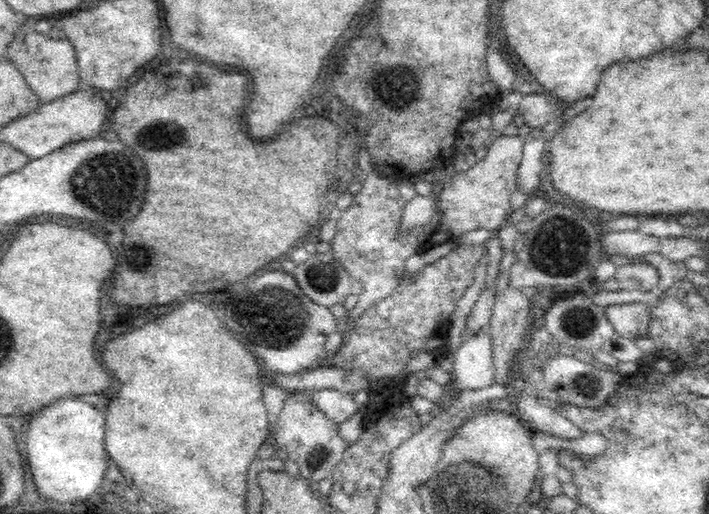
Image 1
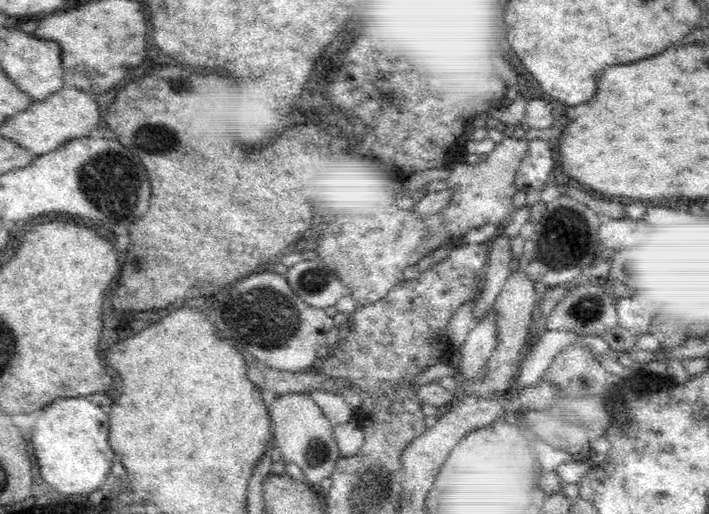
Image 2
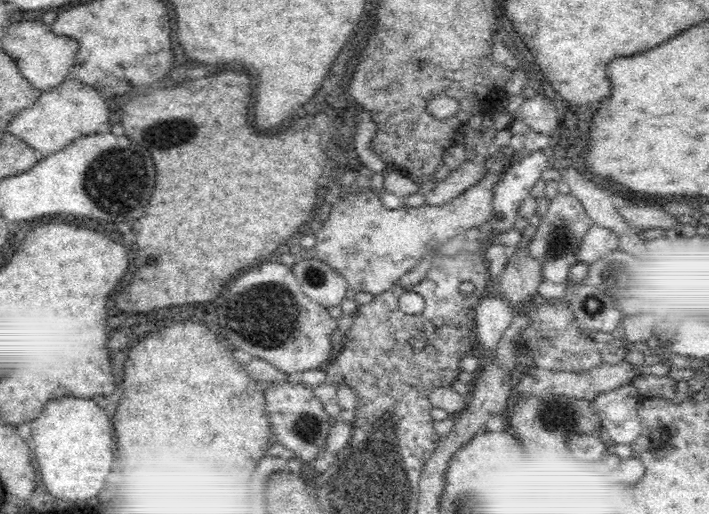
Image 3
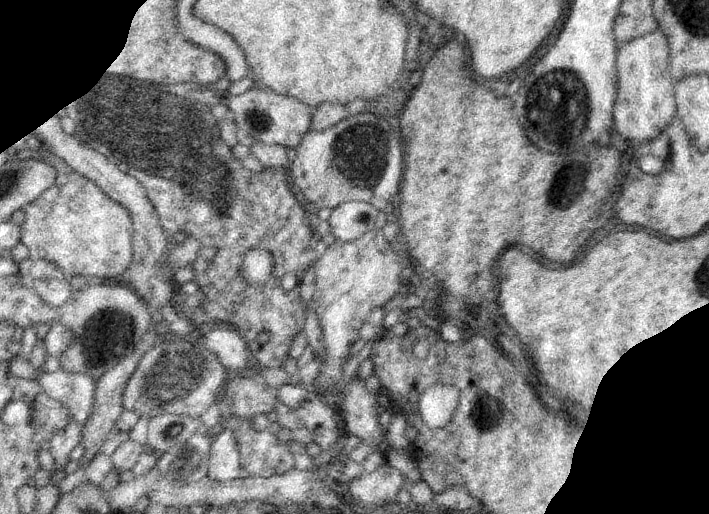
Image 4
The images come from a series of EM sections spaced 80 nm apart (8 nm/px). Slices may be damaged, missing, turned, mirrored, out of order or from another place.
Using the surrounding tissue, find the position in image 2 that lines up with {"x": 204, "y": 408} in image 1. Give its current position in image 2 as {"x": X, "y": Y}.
{"x": 202, "y": 408}

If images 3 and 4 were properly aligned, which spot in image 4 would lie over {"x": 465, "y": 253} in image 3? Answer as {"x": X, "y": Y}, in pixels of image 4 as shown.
{"x": 292, "y": 355}

